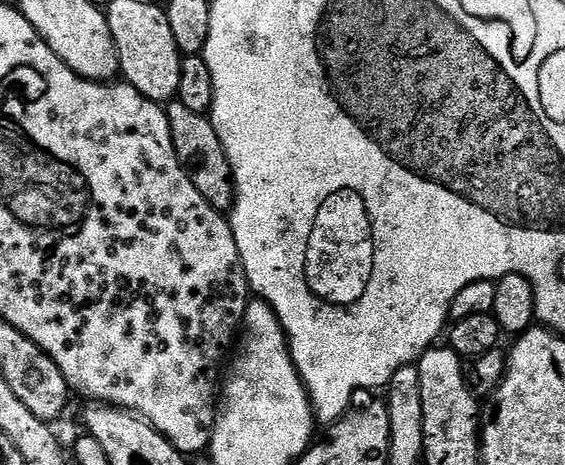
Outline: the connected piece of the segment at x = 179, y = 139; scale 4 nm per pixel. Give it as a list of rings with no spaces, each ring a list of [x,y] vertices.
[[[180,101],[170,102],[167,114],[175,153],[191,177],[191,185],[195,185],[195,189],[207,197],[214,209],[222,213],[228,212],[233,205],[233,170],[225,156],[223,141],[219,141],[219,133],[215,133],[212,118],[208,114],[194,113]]]

